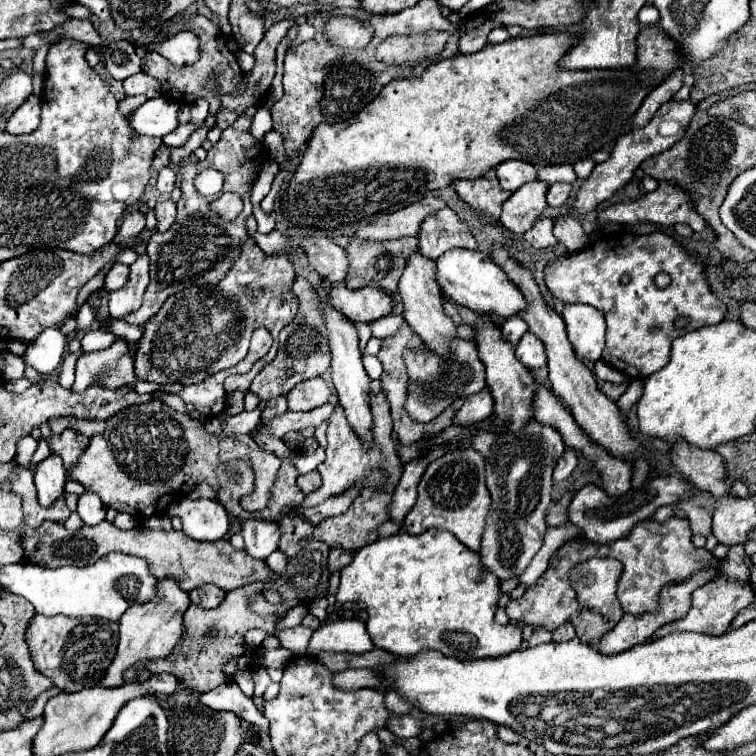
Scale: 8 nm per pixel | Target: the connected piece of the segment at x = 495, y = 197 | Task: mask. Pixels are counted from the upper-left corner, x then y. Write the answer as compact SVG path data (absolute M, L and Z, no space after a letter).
M460 179L454 181L458 197L478 215L484 215L490 225L500 219L502 203L512 195L510 191L502 191L498 179Z

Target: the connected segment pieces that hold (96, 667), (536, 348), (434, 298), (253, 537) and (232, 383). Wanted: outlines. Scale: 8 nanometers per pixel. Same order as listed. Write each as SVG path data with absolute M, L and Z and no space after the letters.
M34 615L26 627L26 643L34 667L66 693L98 685L116 653L118 623L108 623L108 629L78 629L86 625L86 621L88 619L70 619L64 615Z
M526 333L520 343L516 345L516 357L518 361L522 361L522 365L526 365L528 369L538 369L542 365L546 365L546 351L542 341L534 335L534 333Z
M420 251L412 253L412 257L408 259L408 265L400 277L398 291L404 301L402 315L404 315L406 323L410 325L410 329L416 335L420 335L420 339L432 353L438 353L438 357L446 359L452 353L452 339L456 339L456 325L454 325L454 321L450 321L450 317L444 313L444 307L442 307L444 299L442 299L440 285L436 281L436 263L422 257Z
M246 519L242 521L242 537L248 555L266 559L270 553L278 549L280 525L276 521L266 519Z
M262 357L260 361L254 363L254 367L252 367L246 375L230 375L230 377L224 381L224 391L226 391L226 393L232 393L232 391L242 391L242 393L246 393L248 387L250 387L250 383L252 383L252 379L258 375L258 371L260 371L266 363L270 363L270 361L266 361L266 357Z

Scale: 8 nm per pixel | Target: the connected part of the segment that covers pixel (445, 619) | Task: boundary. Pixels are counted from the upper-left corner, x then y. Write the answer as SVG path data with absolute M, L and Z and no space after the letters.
M428 529L420 535L408 535L406 531L392 537L378 539L354 553L354 559L340 573L340 589L336 599L362 601L368 609L368 633L378 649L390 651L396 657L414 657L422 651L440 651L446 657L460 661L504 657L522 643L522 631L508 623L498 625L494 621L494 609L498 607L498 579L482 567L480 555L466 549L452 533L442 529Z

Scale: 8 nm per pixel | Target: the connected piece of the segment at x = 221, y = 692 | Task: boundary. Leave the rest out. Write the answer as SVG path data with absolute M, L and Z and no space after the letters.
M224 681L210 693L201 694L198 701L212 711L230 711L244 721L250 721L260 733L268 733L266 717L256 709L252 699L248 699L234 681Z

